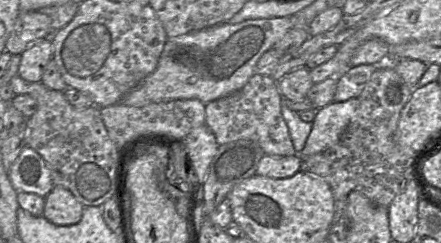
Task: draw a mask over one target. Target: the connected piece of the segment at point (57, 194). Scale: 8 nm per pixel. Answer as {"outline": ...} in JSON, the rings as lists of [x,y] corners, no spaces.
{"outline":[[[54,186],[45,197],[43,217],[52,224],[69,226],[77,224],[83,214],[84,206],[68,190]]]}

